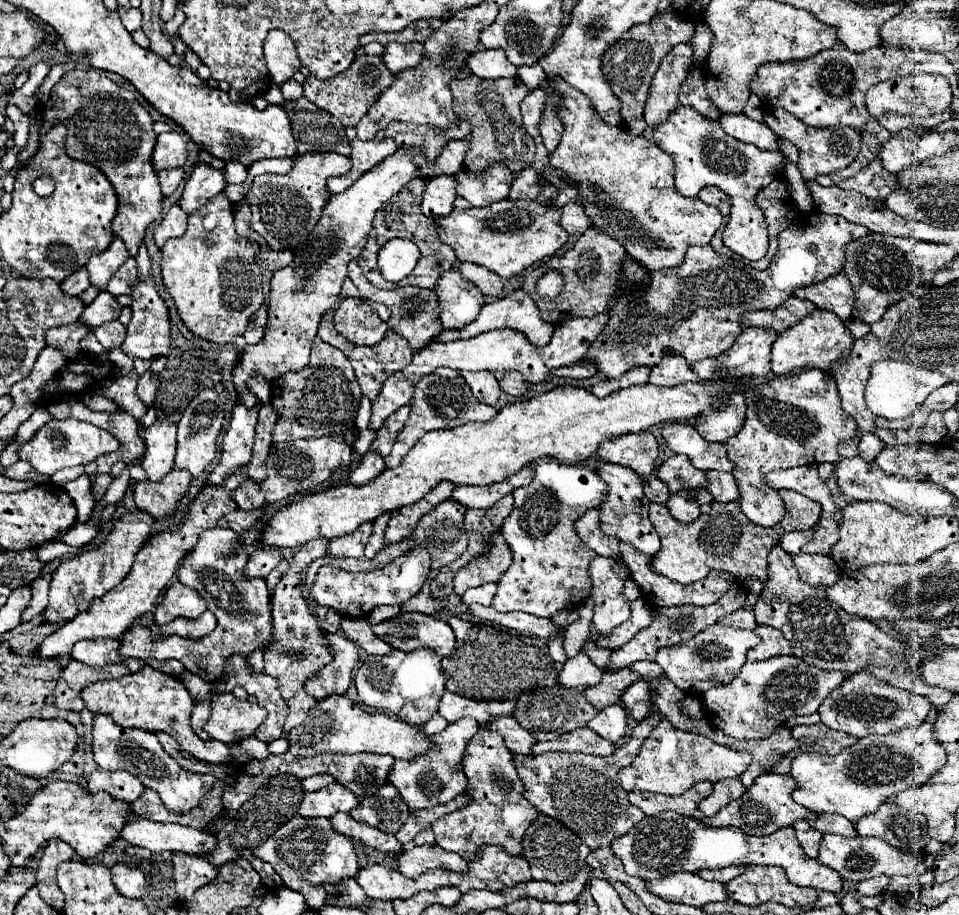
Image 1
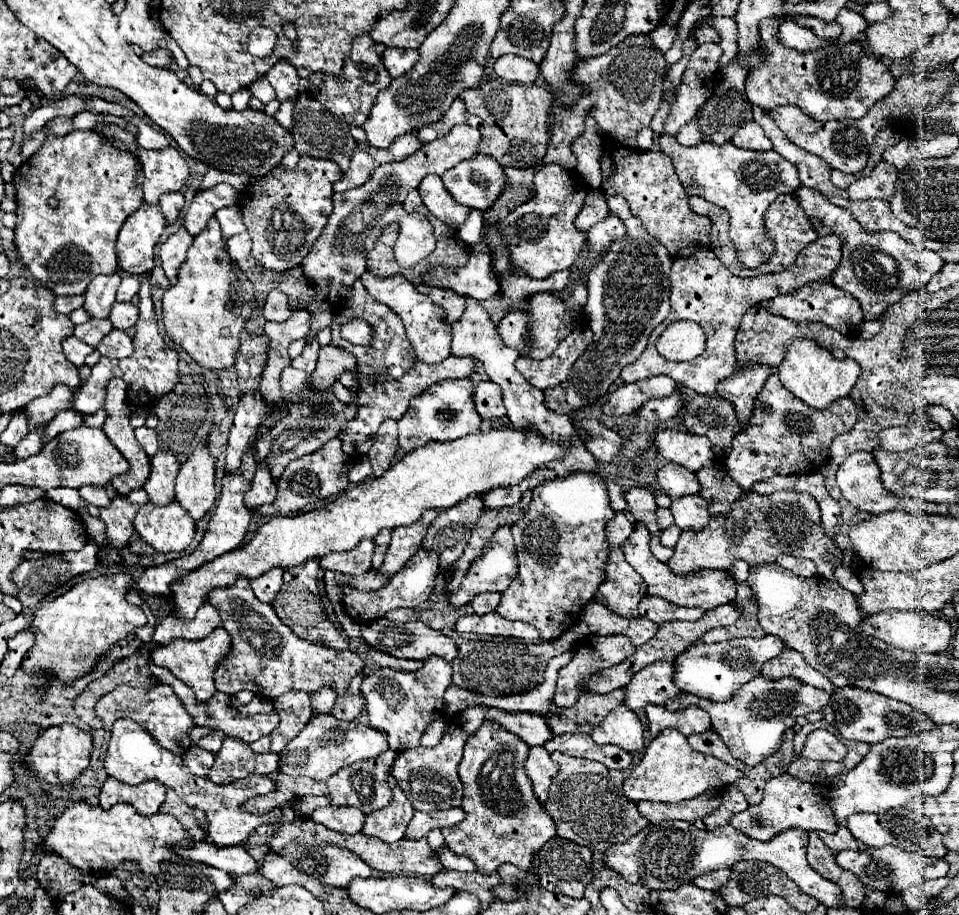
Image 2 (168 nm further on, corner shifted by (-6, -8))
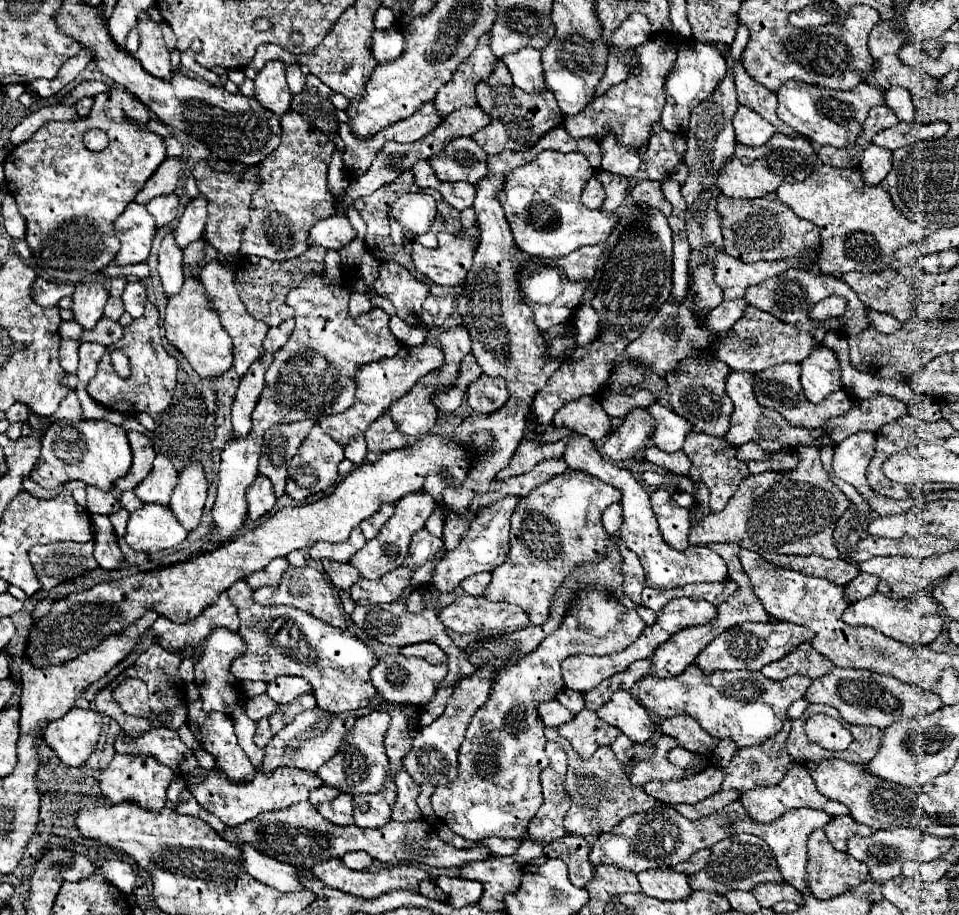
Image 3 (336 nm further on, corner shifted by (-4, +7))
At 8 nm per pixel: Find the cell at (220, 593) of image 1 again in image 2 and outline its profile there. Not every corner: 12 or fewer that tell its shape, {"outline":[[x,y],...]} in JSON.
{"outline":[[248,579],[214,589],[232,651],[216,689],[274,699],[332,687],[356,721],[354,651],[300,639]]}

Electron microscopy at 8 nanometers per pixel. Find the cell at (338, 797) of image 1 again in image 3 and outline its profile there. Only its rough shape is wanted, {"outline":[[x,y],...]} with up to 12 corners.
{"outline":[[340,794],[318,804],[332,824],[352,824],[352,796]]}

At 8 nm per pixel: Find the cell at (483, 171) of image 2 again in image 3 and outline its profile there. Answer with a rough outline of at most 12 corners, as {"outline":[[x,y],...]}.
{"outline":[[458,138],[428,162],[442,182],[478,184],[488,154]]}

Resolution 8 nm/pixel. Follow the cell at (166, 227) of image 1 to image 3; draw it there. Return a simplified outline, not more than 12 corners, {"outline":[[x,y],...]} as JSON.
{"outline":[[168,232],[158,276],[168,296],[182,288],[182,250]]}

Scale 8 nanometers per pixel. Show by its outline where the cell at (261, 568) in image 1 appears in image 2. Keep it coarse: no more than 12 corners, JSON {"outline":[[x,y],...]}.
{"outline":[[282,569],[252,579],[262,603],[272,603],[282,587]]}

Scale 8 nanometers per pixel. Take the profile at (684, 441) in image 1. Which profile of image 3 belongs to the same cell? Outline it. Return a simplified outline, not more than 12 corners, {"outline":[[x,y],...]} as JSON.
{"outline":[[652,404],[654,444],[664,452],[682,450],[692,424],[676,412]]}

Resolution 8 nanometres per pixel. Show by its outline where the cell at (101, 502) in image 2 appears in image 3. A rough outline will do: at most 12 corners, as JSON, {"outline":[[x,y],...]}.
{"outline":[[88,486],[90,512],[112,514],[120,504],[112,492]]}

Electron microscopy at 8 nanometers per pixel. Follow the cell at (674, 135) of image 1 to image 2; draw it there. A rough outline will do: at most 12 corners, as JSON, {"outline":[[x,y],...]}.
{"outline":[[662,135],[688,195],[730,215],[744,267],[774,253],[764,213],[800,187],[776,151],[682,147]]}

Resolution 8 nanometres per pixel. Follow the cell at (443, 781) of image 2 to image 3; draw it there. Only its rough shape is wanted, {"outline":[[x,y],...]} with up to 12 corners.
{"outline":[[482,666],[454,686],[440,718],[404,756],[422,786],[458,776],[458,748],[488,700],[494,670]]}

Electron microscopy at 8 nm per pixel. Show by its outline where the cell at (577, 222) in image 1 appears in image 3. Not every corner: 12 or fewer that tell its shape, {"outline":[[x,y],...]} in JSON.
{"outline":[[590,178],[582,204],[590,210],[600,208],[604,200],[602,184]]}

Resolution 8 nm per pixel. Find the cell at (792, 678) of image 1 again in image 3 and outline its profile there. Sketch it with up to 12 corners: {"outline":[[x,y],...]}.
{"outline":[[762,672],[644,676],[656,716],[690,714],[714,738],[758,746],[810,678]]}

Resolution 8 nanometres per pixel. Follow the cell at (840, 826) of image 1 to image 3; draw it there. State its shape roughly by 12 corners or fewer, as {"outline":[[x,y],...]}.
{"outline":[[832,816],[824,826],[828,842],[846,852],[854,834],[870,836],[868,826],[850,816]]}

